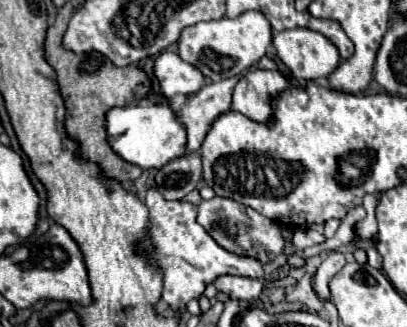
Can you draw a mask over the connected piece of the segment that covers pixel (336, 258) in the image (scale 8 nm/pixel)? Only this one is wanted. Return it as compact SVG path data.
M331 252L323 264L319 266L317 274L315 274L315 292L319 296L319 300L331 300L329 296L329 280L345 266L345 256L341 252Z

